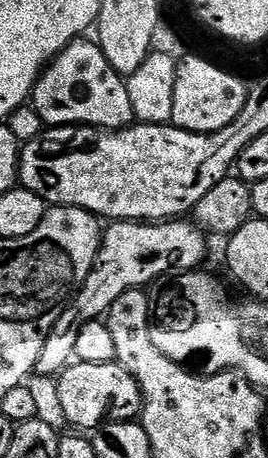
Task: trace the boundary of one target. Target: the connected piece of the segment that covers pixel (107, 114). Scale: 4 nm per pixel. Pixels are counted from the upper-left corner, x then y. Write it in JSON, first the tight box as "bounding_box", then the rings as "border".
{"bounding_box":[32,39,135,129],"border":[[[79,39],[68,43],[62,53],[57,53],[38,76],[34,85],[32,104],[40,115],[43,126],[92,125],[99,129],[125,129],[135,124],[127,82],[104,59],[104,51],[97,40]]]}

